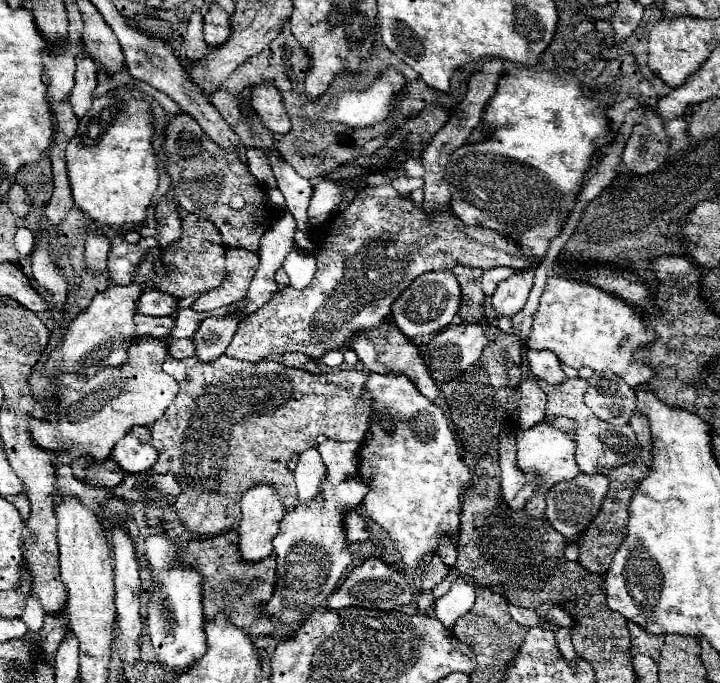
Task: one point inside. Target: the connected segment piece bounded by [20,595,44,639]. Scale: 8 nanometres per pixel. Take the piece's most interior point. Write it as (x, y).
(33, 615)

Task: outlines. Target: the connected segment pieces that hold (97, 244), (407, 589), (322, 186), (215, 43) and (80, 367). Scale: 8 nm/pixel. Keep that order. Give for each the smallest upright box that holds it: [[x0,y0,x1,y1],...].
[[86,235,110,271],[328,557,414,609],[308,179,344,225],[204,3,230,47],[44,283,144,377]]

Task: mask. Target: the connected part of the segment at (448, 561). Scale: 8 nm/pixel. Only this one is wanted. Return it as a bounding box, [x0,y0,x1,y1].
[438,537,458,569]

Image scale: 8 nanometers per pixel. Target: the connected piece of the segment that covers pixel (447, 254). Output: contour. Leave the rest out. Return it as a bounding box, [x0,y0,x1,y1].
[226,183,542,361]

